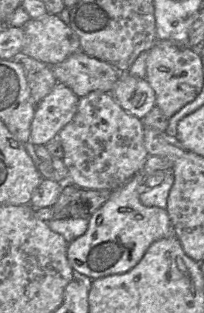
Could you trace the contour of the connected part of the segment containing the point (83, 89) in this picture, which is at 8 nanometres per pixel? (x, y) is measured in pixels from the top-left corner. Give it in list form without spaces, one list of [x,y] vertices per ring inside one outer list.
[[[83,51],[70,55],[52,69],[57,81],[68,86],[79,98],[95,91],[111,93],[120,76],[111,64]]]

